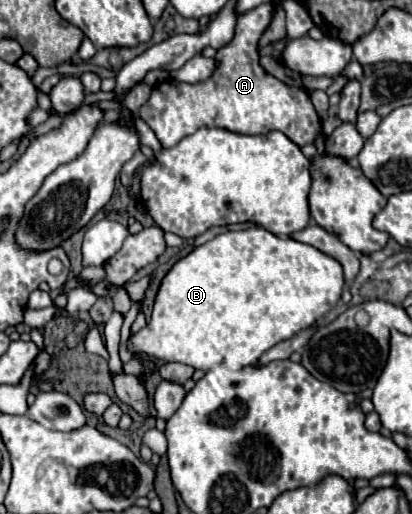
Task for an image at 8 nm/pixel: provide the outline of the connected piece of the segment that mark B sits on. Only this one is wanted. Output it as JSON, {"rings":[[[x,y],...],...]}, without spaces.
{"rings":[[[261,227],[227,231],[193,249],[187,257],[173,265],[159,287],[151,321],[145,329],[127,339],[127,351],[161,361],[185,363],[203,371],[223,365],[227,357],[239,367],[247,367],[273,345],[309,329],[315,321],[329,313],[341,299],[343,285],[345,279],[341,263],[311,245],[297,243],[289,237],[275,237]]]}

